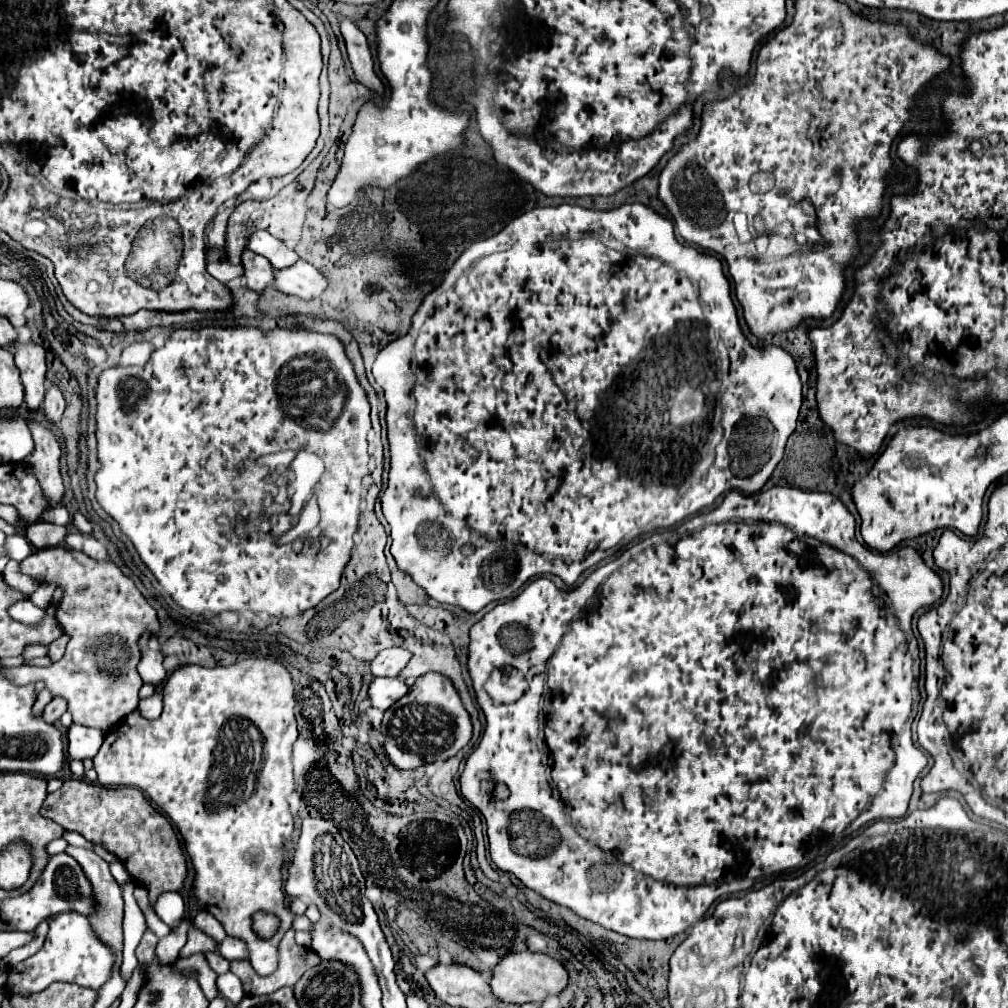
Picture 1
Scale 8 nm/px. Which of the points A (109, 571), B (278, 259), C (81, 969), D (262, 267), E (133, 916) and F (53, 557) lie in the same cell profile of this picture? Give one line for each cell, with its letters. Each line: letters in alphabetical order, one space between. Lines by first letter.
A F
B
C
D
E

